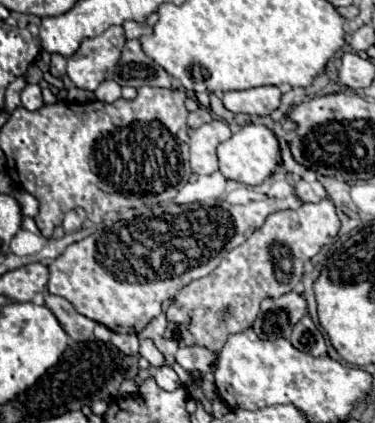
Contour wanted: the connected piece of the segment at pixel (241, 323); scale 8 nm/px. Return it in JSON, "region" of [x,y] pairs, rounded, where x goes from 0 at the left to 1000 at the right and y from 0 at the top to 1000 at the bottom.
{"region":[[[877,470],[808,480],[787,499],[765,494],[723,504],[701,537],[685,541],[648,579],[616,589],[568,645],[472,688],[445,730],[445,754],[472,768],[467,797],[477,820],[536,816],[584,835],[616,787],[637,787],[675,768],[701,707],[739,707],[792,678],[808,655],[813,617],[883,574],[899,546],[904,513]]]}

